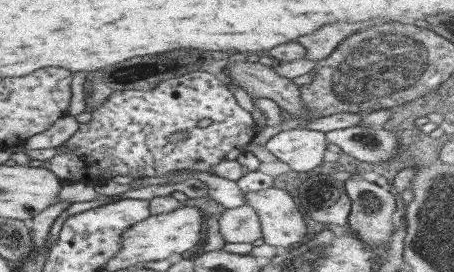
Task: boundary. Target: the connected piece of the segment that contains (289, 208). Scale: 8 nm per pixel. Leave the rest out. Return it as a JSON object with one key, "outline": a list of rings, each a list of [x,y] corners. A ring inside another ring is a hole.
{"outline":[[[268,187],[260,191],[242,192],[242,198],[258,216],[263,243],[280,251],[304,239],[306,223],[300,208],[286,191]]]}

